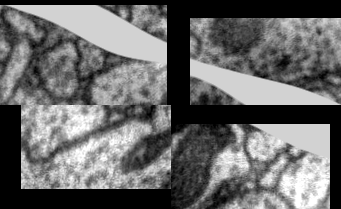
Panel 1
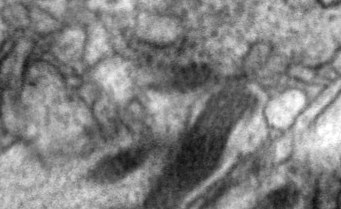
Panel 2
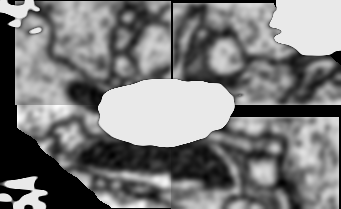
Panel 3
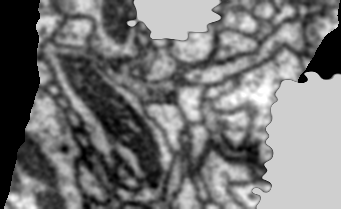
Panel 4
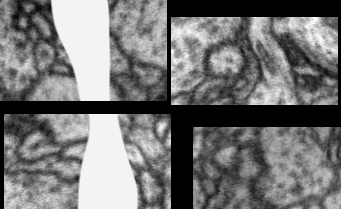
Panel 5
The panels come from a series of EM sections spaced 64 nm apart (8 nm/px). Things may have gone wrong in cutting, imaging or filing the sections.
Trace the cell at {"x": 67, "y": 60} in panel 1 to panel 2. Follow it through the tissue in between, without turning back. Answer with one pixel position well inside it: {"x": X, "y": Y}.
{"x": 68, "y": 49}

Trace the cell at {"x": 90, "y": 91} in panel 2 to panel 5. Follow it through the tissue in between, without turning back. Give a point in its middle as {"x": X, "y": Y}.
{"x": 33, "y": 148}

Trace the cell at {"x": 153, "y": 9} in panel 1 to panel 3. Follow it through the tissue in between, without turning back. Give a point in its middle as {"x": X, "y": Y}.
{"x": 224, "y": 59}

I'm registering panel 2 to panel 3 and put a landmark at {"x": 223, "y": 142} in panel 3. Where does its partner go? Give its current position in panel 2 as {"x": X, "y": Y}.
{"x": 230, "y": 79}

